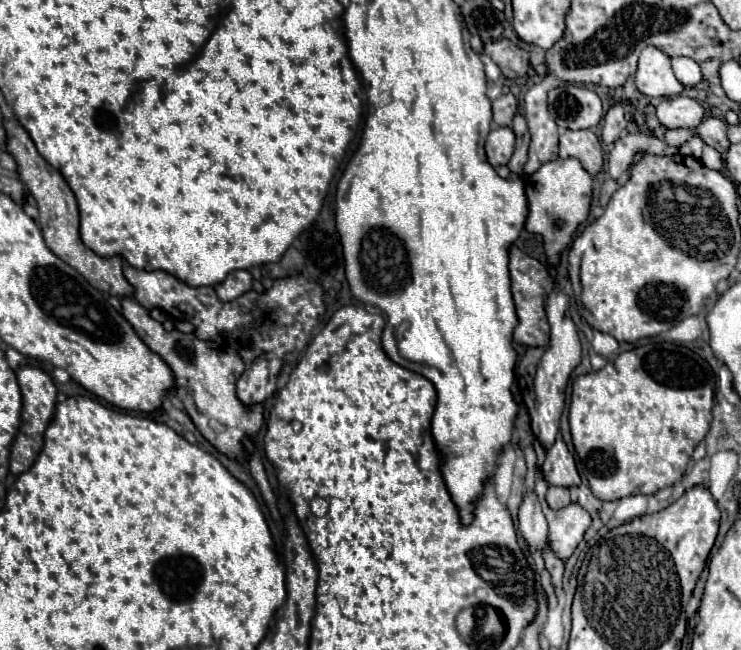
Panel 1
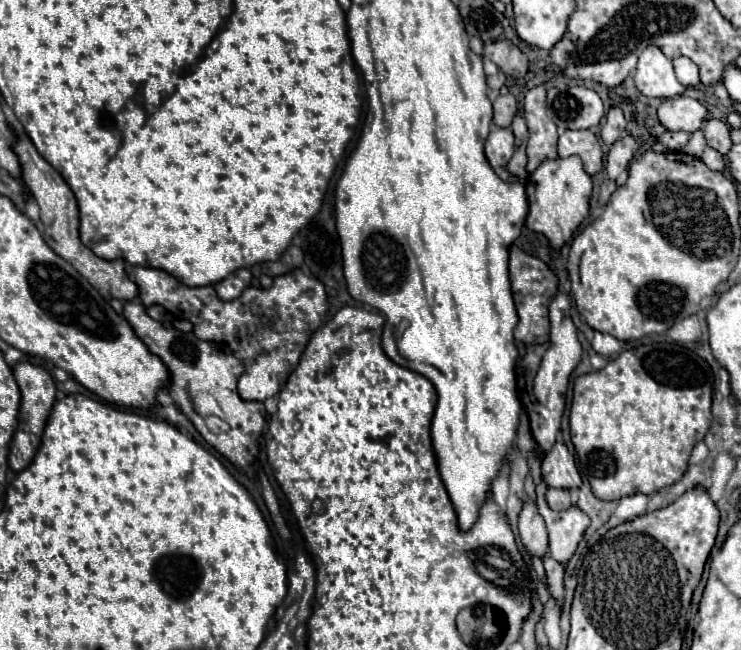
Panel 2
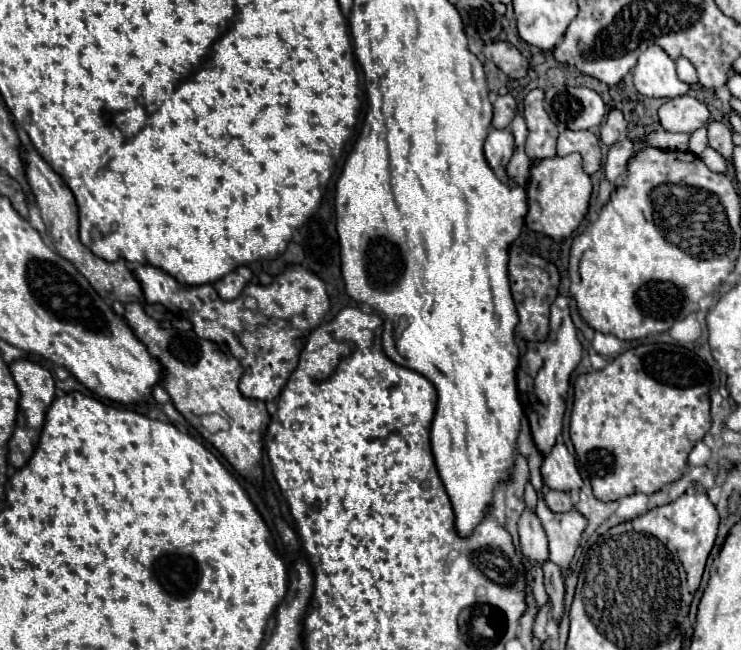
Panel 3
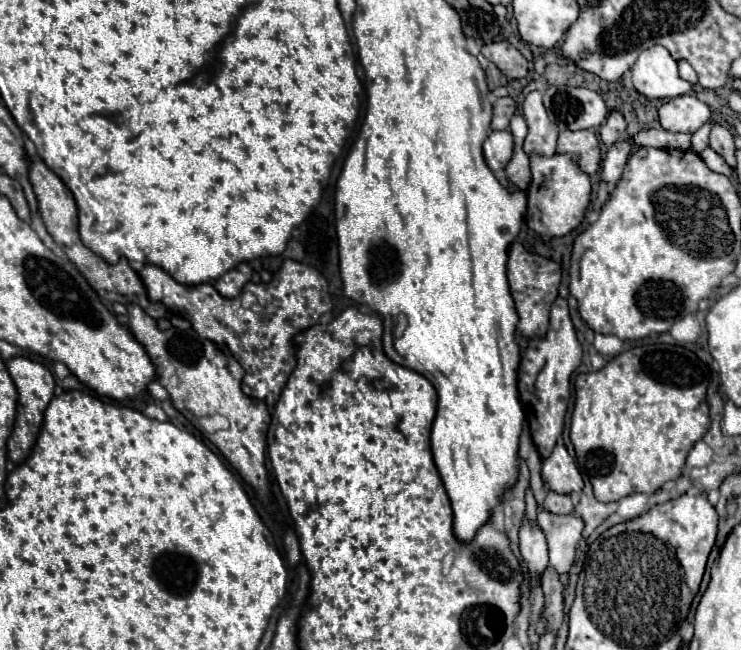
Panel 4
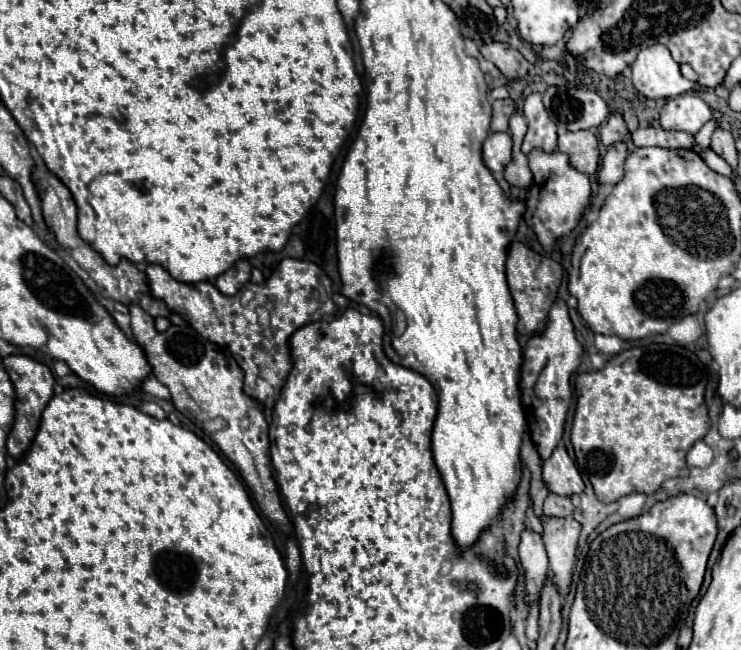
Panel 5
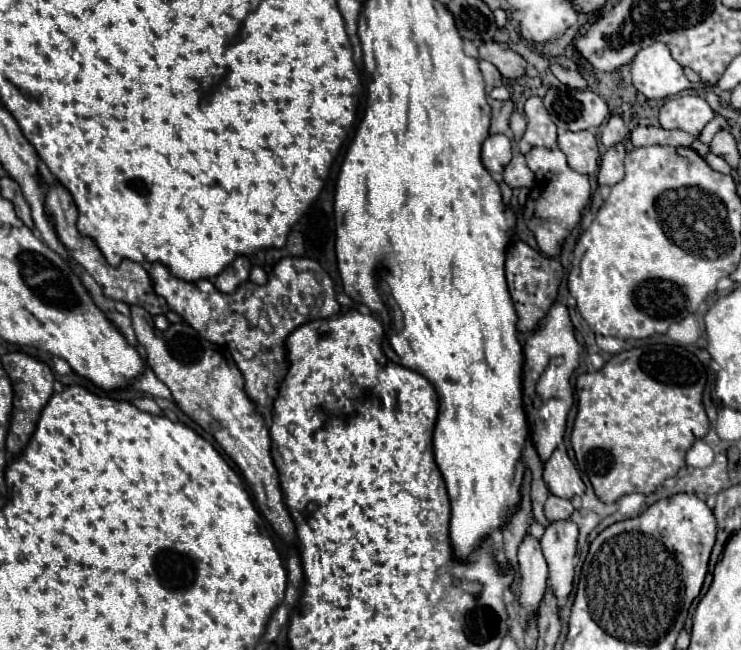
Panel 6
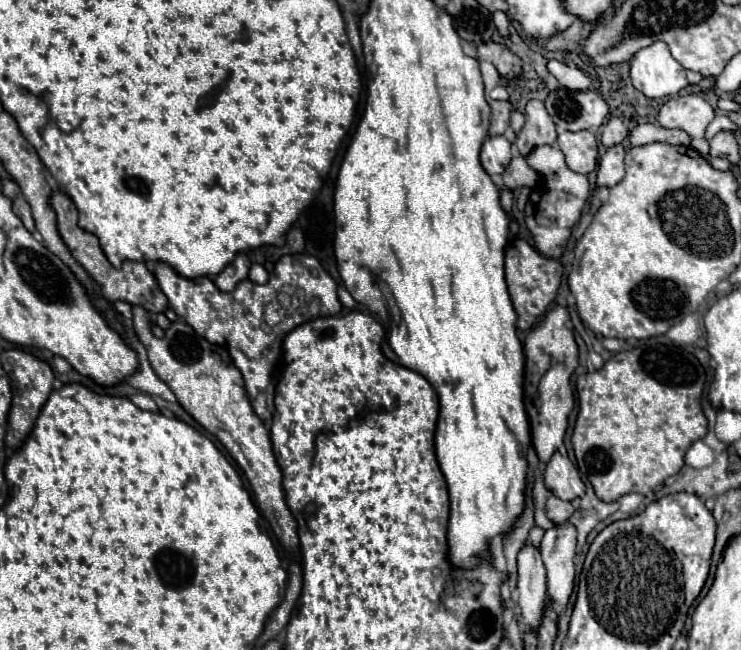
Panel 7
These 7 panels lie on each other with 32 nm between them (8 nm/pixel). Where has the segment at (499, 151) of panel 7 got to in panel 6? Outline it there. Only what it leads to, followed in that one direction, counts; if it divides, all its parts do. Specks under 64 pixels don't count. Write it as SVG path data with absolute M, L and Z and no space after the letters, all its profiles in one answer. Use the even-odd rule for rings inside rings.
M492 134L484 140L482 146L482 162L488 172L504 172L506 164L512 158L512 142L506 134Z

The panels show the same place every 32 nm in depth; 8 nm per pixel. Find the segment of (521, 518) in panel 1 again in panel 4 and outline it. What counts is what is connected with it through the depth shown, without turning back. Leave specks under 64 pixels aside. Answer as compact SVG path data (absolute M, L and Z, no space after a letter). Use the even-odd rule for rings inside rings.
M526 516L520 524L520 552L530 572L544 572L548 566L548 546L546 536L540 526L530 522Z

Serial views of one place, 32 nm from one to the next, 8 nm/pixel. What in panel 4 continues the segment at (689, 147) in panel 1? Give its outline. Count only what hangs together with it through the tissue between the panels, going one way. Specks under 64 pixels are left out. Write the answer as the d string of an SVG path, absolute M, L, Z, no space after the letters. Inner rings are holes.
M710 122L708 124L704 124L700 130L696 130L694 134L692 134L692 146L690 146L690 150L692 152L696 152L696 154L700 154L706 146L708 146L708 134L710 134Z

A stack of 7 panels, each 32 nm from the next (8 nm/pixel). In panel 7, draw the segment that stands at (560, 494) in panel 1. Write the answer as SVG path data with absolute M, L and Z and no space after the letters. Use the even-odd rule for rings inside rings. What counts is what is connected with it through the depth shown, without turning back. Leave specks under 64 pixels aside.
M550 496L548 502L546 502L546 516L554 522L554 524L564 524L568 522L568 518L572 516L574 508L570 502L566 500L560 500L556 496Z

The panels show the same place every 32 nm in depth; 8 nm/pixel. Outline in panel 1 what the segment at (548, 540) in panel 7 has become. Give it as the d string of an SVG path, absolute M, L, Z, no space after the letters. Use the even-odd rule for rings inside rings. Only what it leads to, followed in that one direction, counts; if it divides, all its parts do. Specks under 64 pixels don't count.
M535 440L533 447L539 470L534 491L538 494L542 511L548 518L548 538L552 542L552 550L556 552L556 556L562 560L568 560L572 556L572 552L576 550L578 542L584 538L584 532L590 528L592 518L578 502L570 502L566 508L560 508L560 510L552 510L548 506L545 501L548 485L542 474L542 465L547 451L538 440Z

